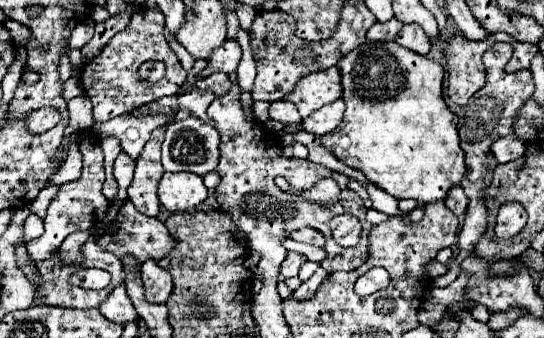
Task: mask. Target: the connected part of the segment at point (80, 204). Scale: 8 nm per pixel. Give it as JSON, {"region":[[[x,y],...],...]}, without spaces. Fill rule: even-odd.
{"region":[[[95,136],[79,138],[79,150],[83,154],[83,174],[79,180],[61,184],[57,196],[49,204],[43,236],[27,242],[27,252],[31,254],[33,260],[43,260],[43,258],[51,256],[51,252],[55,252],[61,246],[57,240],[63,240],[71,232],[89,230],[95,222],[99,220],[101,222],[109,210],[109,200],[101,192],[101,186],[105,180],[105,170],[103,170],[103,152],[99,146],[99,138],[95,138]]]}

